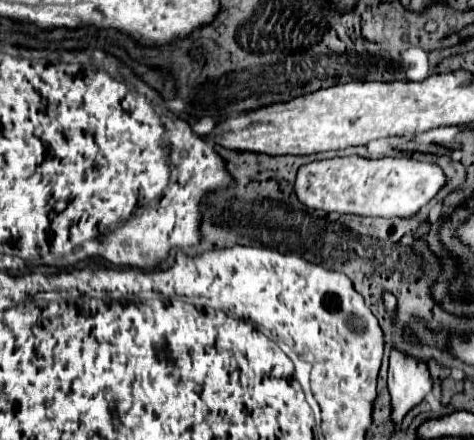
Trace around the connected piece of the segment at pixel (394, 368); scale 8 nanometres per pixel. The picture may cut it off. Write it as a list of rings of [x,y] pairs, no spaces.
[[[391,352],[389,364],[389,394],[391,394],[391,422],[401,424],[403,416],[417,406],[431,392],[429,370],[425,364]]]

